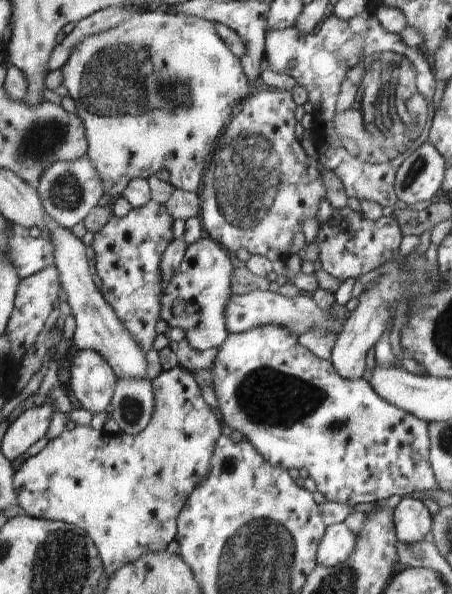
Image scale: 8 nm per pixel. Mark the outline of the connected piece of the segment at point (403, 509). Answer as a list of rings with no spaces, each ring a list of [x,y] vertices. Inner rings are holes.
[[[403,496],[395,507],[397,539],[405,545],[422,542],[430,535],[432,515],[422,500]]]

